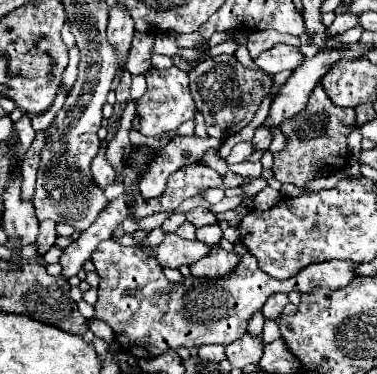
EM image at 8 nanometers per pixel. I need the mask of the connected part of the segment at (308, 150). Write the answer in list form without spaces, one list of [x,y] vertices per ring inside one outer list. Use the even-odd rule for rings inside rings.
[[[321,82],[315,86],[307,108],[297,114],[291,120],[285,120],[281,126],[281,132],[287,138],[285,150],[273,154],[273,174],[279,182],[291,182],[295,186],[305,186],[309,180],[331,174],[335,170],[341,170],[347,160],[347,136],[355,128],[355,110],[353,108],[341,108],[329,102],[329,96],[325,94]]]

